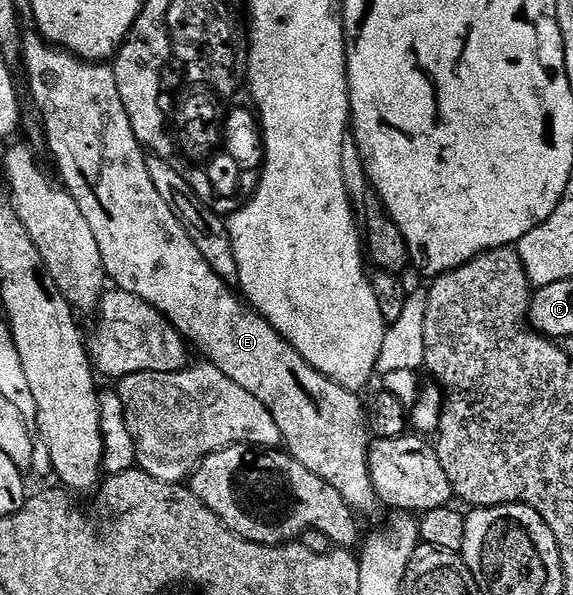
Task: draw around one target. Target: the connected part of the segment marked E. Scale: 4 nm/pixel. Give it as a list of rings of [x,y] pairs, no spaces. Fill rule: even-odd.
[[[24,33],[21,38],[21,67],[23,66],[24,72],[27,73],[27,90],[31,93],[32,104],[39,109],[39,118],[43,121],[44,132],[47,133],[47,146],[51,149],[51,154],[55,157],[56,164],[59,165],[60,176],[63,177],[64,183],[62,182],[62,185],[67,193],[73,196],[73,200],[77,200],[77,208],[81,208],[81,216],[85,216],[85,221],[88,222],[89,229],[92,230],[93,236],[97,240],[97,248],[101,248],[104,275],[110,281],[112,278],[115,281],[112,283],[118,289],[145,300],[145,304],[149,304],[158,314],[163,315],[174,326],[176,332],[190,343],[194,349],[196,346],[203,353],[200,355],[206,361],[212,362],[225,376],[229,376],[229,380],[233,380],[233,384],[238,384],[240,388],[245,388],[245,392],[249,392],[249,396],[255,396],[265,406],[269,416],[273,416],[273,420],[277,422],[277,428],[283,437],[282,445],[285,447],[286,453],[297,459],[301,464],[305,464],[305,468],[309,468],[309,472],[321,476],[321,480],[333,484],[333,488],[337,488],[337,492],[341,492],[341,496],[349,503],[352,510],[362,512],[362,510],[373,509],[374,506],[377,506],[377,499],[373,488],[373,480],[369,476],[369,468],[367,467],[369,431],[365,425],[364,399],[362,397],[359,399],[355,395],[358,393],[354,389],[341,386],[332,381],[331,378],[327,378],[317,372],[285,339],[280,337],[277,331],[256,310],[252,310],[250,305],[228,283],[224,282],[209,268],[209,264],[201,256],[201,252],[197,252],[197,248],[189,240],[185,228],[181,228],[177,216],[173,216],[173,212],[169,212],[169,204],[165,204],[165,200],[161,200],[157,188],[153,188],[153,180],[149,180],[148,155],[133,132],[133,124],[129,124],[129,112],[125,112],[125,104],[121,104],[121,92],[117,92],[117,76],[114,69],[107,64],[85,62],[83,59],[70,54],[67,50],[60,50],[58,46],[53,46],[50,42],[46,42],[38,33],[30,33]]]

